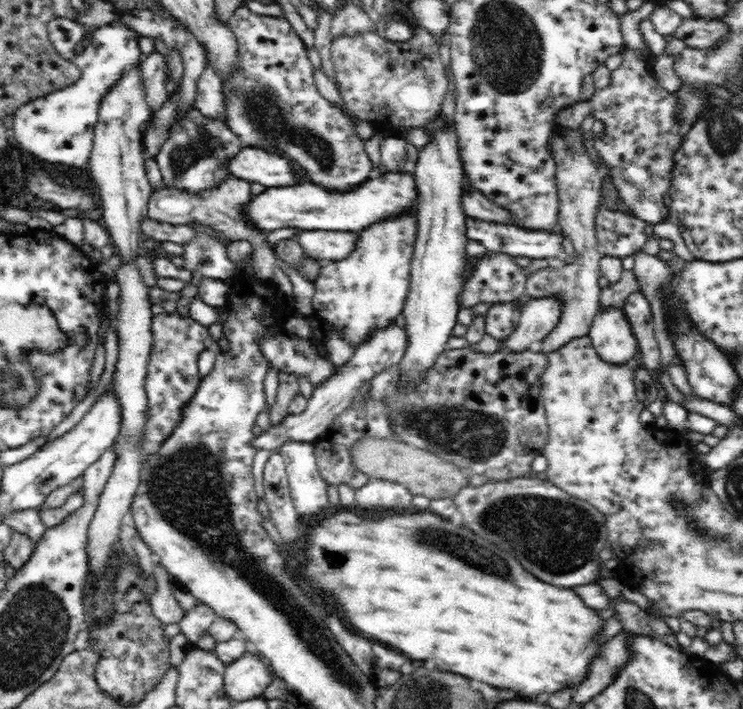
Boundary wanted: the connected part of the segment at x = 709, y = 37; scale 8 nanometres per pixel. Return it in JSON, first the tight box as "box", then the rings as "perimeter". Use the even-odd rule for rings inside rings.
{"box":[673,16,727,49],"perimeter":[[[696,16],[683,18],[673,35],[677,40],[682,40],[686,47],[692,49],[706,49],[714,47],[717,42],[724,39],[727,34],[727,26],[722,22],[709,22],[705,18]]]}

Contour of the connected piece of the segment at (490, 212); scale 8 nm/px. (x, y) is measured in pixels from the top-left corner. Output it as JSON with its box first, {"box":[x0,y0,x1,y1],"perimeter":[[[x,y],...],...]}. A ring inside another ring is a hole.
{"box":[461,190,514,226],"perimeter":[[[473,190],[470,194],[462,194],[461,201],[464,212],[469,218],[479,219],[484,222],[495,222],[504,226],[514,225],[511,215],[502,207],[487,199],[483,193]]]}

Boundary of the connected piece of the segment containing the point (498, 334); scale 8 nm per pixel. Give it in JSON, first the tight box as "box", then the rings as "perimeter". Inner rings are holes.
{"box":[485,302,521,342],"perimeter":[[[511,302],[494,303],[485,317],[487,334],[496,341],[504,342],[516,330],[521,309],[514,308]]]}

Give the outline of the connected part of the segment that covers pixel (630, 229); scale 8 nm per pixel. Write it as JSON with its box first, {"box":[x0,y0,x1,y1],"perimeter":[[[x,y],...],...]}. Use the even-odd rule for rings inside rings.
{"box":[595,206,647,258],"perimeter":[[[603,206],[595,214],[595,232],[603,256],[626,258],[643,250],[647,241],[642,219],[622,211],[610,211]]]}

